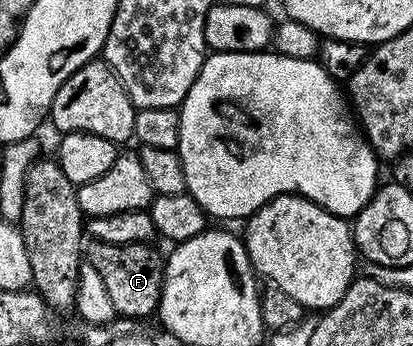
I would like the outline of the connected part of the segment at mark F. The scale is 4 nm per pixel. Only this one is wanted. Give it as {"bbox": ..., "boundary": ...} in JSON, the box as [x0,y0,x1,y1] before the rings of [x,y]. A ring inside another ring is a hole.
{"bbox":[85,240,165,318],"boundary":[[[91,240],[85,248],[86,263],[97,270],[105,291],[109,293],[109,302],[113,302],[113,310],[123,318],[140,318],[139,316],[154,317],[159,311],[161,294],[163,293],[163,269],[165,267],[164,253],[159,253],[151,244],[114,244]]]}

